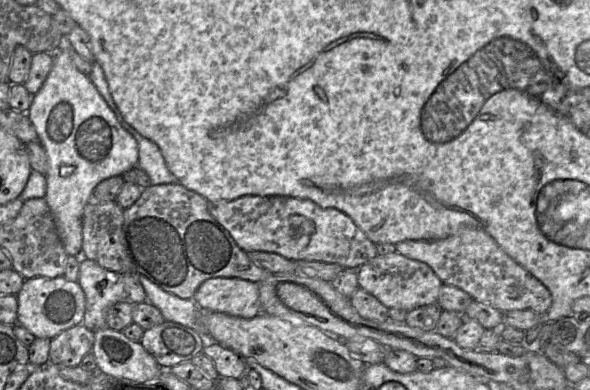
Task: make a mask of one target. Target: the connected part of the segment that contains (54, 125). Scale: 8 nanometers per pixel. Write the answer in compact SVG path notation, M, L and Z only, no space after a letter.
M63 47L53 52L54 63L40 90L32 96L27 116L38 135L48 159L45 174L47 190L45 200L54 217L58 235L69 256L76 256L82 250L83 211L94 188L101 181L122 175L138 167L138 143L134 136L118 122L114 112L99 93L89 77L73 64L68 49Z

